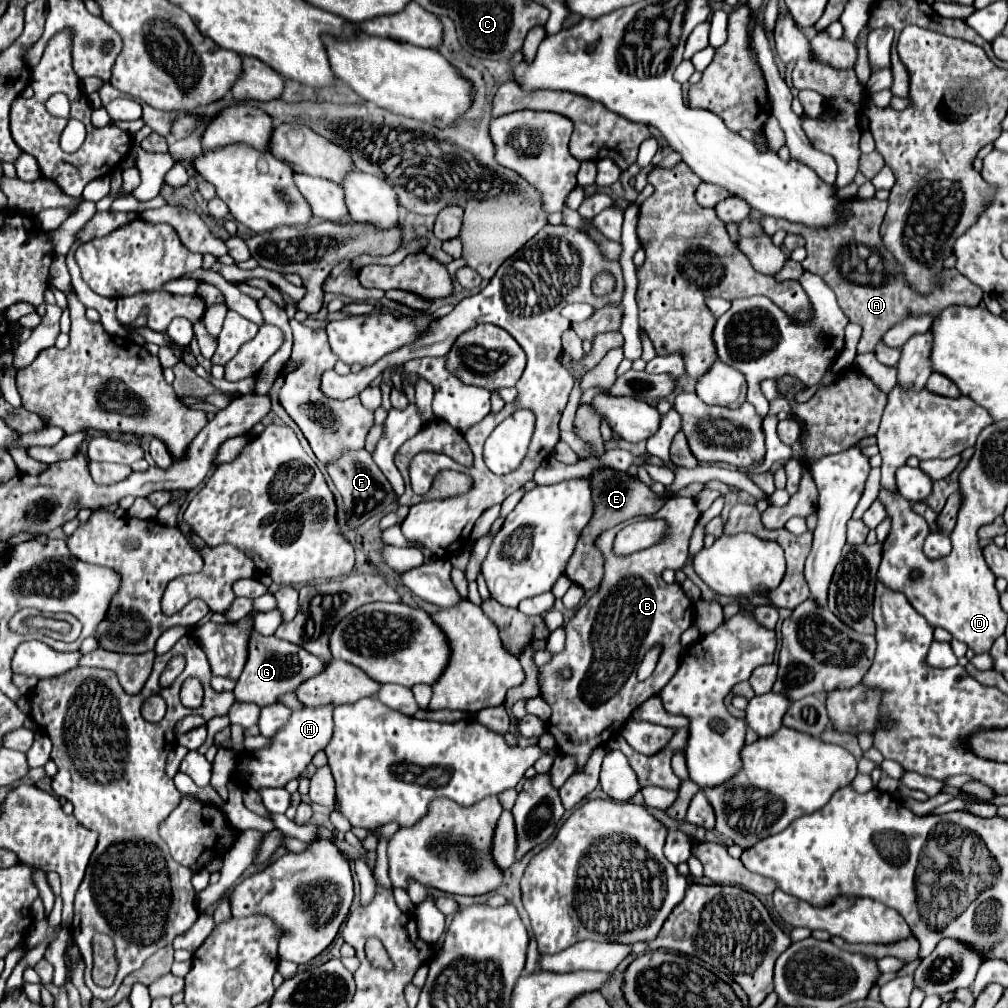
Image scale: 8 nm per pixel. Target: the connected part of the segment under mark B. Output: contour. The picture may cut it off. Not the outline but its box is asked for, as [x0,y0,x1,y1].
[540,497,700,771]

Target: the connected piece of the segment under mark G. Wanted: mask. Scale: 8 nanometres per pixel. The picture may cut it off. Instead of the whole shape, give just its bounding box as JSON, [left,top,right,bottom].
[234,631,324,707]

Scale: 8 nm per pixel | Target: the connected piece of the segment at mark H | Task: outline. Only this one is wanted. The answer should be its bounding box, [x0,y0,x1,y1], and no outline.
[234,703,334,789]

